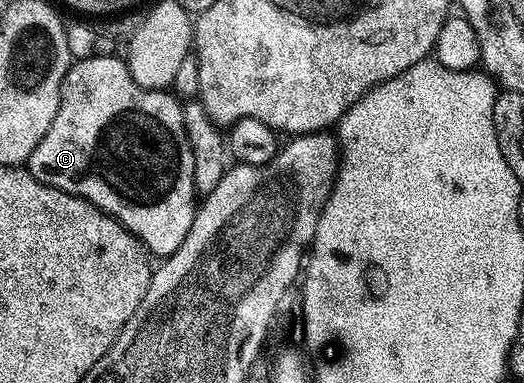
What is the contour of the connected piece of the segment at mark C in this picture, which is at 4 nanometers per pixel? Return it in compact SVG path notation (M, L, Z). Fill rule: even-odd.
M106 56L89 57L71 64L62 80L56 119L52 119L48 135L36 143L28 168L40 183L83 197L109 217L114 217L155 258L165 259L184 243L196 212L192 149L184 131L183 102L165 89L140 87L121 56Z

